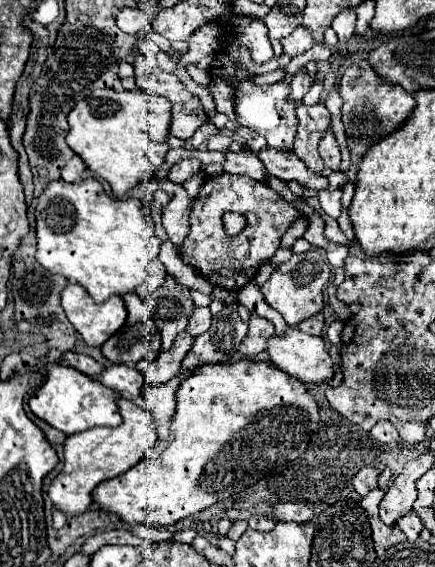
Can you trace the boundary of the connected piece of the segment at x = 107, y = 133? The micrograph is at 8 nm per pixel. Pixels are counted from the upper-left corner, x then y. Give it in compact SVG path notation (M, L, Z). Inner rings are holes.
M111 88L105 90L93 90L85 100L81 100L67 116L69 132L67 132L67 144L75 154L79 154L85 162L85 166L103 180L109 182L113 194L117 198L123 198L123 194L131 188L135 188L141 180L155 174L157 168L165 162L165 154L169 152L167 136L169 136L169 122L171 122L171 106L165 96L147 94L143 90L121 90L115 92Z

